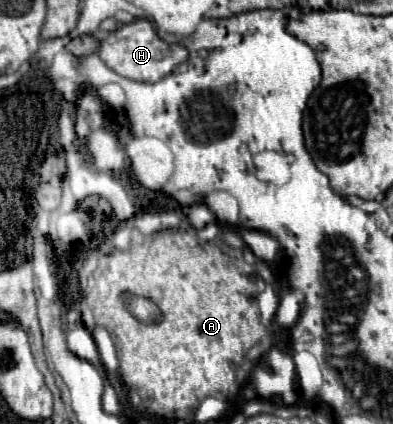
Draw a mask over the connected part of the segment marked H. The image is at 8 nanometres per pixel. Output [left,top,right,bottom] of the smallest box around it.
[99,18,189,82]

